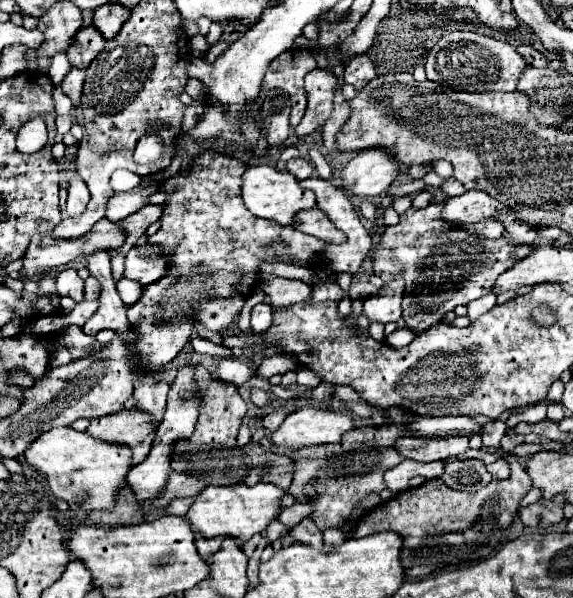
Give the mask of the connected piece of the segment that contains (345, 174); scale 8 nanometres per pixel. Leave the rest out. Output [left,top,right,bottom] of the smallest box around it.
[340,150,396,198]

